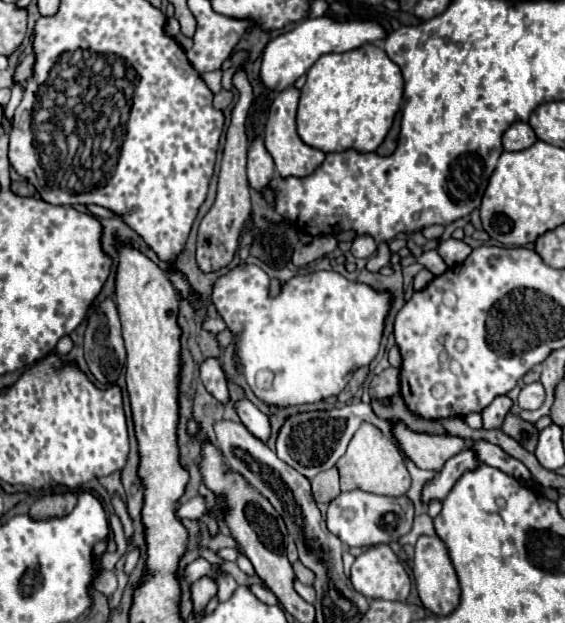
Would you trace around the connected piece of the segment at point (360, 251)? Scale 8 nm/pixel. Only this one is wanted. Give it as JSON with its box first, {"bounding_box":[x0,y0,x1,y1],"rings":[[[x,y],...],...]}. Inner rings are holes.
{"bounding_box":[351,235,377,259],"rings":[[[363,235],[363,237],[357,237],[357,239],[353,241],[351,253],[353,253],[355,257],[369,259],[369,257],[375,253],[375,249],[377,249],[377,243],[373,241],[373,237],[369,237],[369,235]]]}

